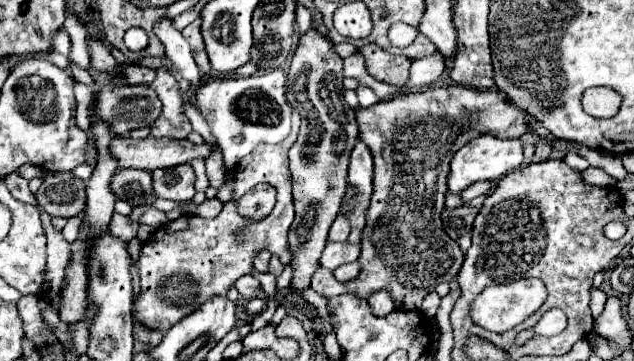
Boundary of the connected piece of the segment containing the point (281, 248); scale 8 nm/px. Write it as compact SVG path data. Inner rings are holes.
M293 111L293 129L289 137L277 145L257 145L249 155L245 155L235 167L235 193L233 199L223 205L219 217L205 219L199 215L181 215L175 221L169 221L165 227L157 229L153 241L147 241L141 247L141 255L135 261L141 275L141 293L133 303L133 317L137 323L147 329L167 331L183 317L191 315L205 301L213 297L227 297L229 287L253 271L253 257L261 249L267 249L271 255L277 255L283 265L289 265L293 255L287 247L287 233L293 223L293 197L291 197L291 171L287 151L297 139L299 133L299 113ZM257 183L267 183L277 189L277 203L273 211L259 219L251 221L239 215L239 199L253 189Z

